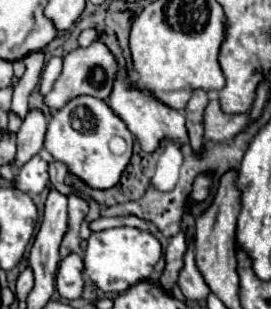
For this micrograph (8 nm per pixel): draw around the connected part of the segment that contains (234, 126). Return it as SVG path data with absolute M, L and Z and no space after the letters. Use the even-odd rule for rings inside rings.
M211 100L205 108L205 116L203 116L203 126L205 126L205 142L227 142L233 136L237 136L239 132L245 130L247 126L247 114L235 114L235 116L227 116L221 112L219 102Z

